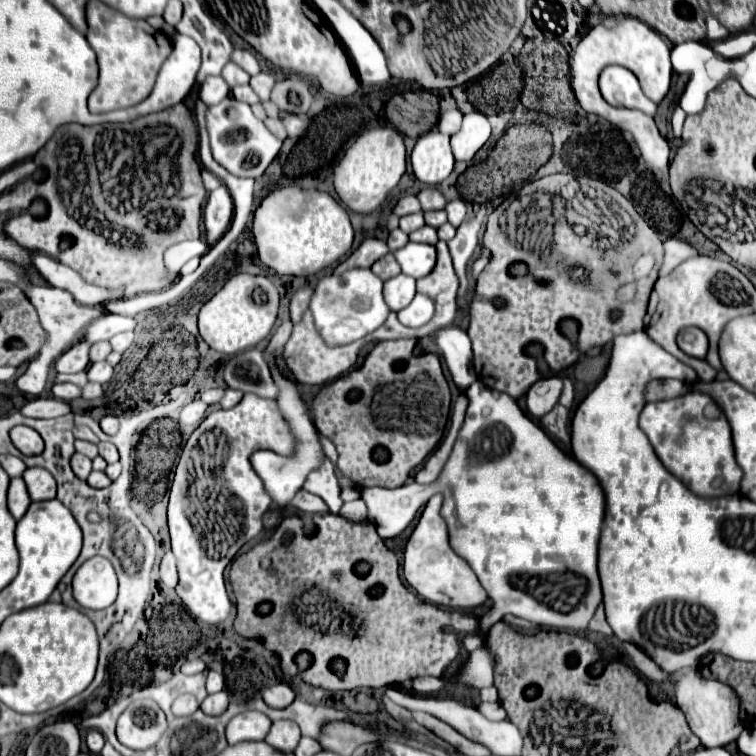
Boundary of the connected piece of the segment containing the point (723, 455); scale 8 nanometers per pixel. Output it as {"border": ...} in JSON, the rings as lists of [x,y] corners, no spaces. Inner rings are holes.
{"border":[[[691,387],[681,397],[647,403],[639,417],[639,427],[649,437],[657,457],[669,473],[681,479],[699,497],[721,497],[739,491],[741,467],[735,461],[731,427],[725,419],[707,419],[705,407],[711,403],[707,393]]]}

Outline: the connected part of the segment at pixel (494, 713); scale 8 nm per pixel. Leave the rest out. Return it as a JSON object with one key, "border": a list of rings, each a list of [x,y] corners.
{"border":[[[479,703],[477,705],[481,709],[481,713],[485,713],[487,719],[493,719],[493,721],[501,721],[507,717],[505,709],[501,705],[489,705],[489,703]]]}

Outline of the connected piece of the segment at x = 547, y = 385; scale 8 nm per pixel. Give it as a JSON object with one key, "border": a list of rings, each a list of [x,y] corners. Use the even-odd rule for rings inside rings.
{"border":[[[561,377],[539,379],[527,391],[527,411],[533,417],[547,415],[559,403],[561,391],[563,391],[563,379]]]}

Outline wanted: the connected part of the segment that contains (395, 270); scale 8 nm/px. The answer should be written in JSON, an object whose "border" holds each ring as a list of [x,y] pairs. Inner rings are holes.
{"border":[[[387,253],[385,257],[381,257],[381,261],[373,263],[371,271],[373,271],[377,277],[381,277],[383,281],[387,281],[387,279],[391,279],[393,275],[399,275],[399,273],[401,273],[401,269],[399,269],[397,259],[395,259],[393,253]]]}

